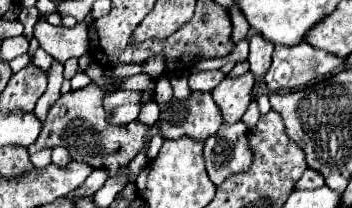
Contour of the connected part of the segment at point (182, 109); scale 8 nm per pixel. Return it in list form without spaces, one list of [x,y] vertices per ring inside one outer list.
[[[193,92],[185,102],[171,102],[159,118],[163,122],[159,130],[165,138],[191,136],[205,140],[221,126],[219,108],[215,108],[215,100],[211,100],[209,92]]]

